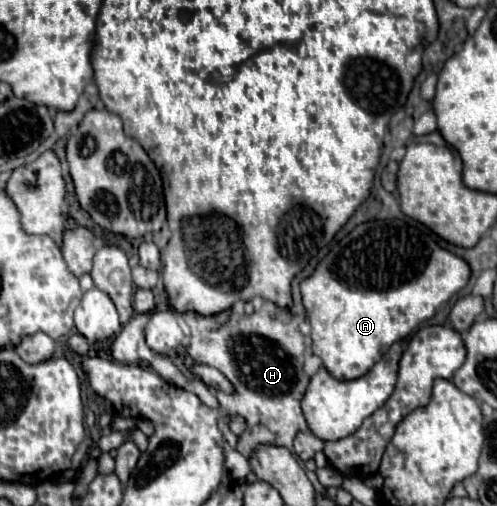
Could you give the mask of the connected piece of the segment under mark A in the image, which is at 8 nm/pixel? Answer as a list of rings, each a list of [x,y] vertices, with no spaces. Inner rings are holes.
[[[408,218],[364,222],[344,236],[314,268],[314,272],[300,282],[302,302],[312,322],[312,352],[322,358],[324,368],[330,370],[334,378],[360,378],[380,360],[390,344],[406,338],[420,322],[432,318],[442,304],[466,286],[468,278],[468,264],[440,248],[434,236],[430,236],[430,230],[420,222]]]

